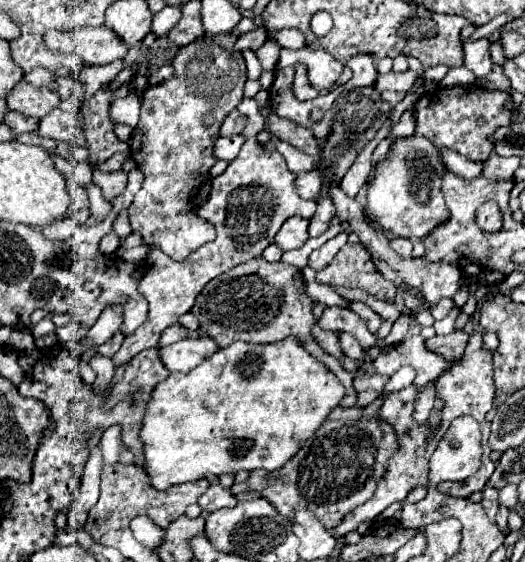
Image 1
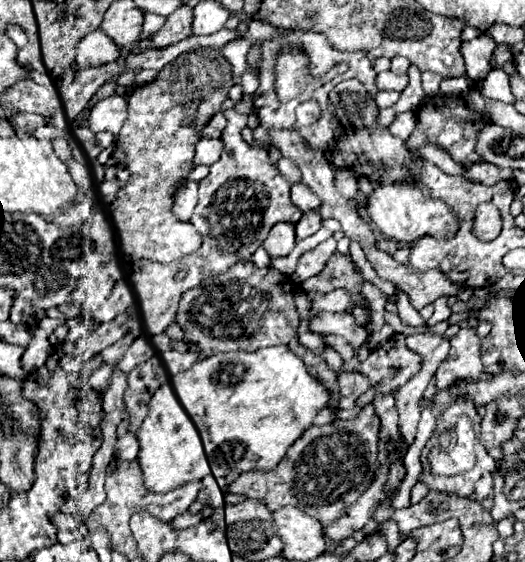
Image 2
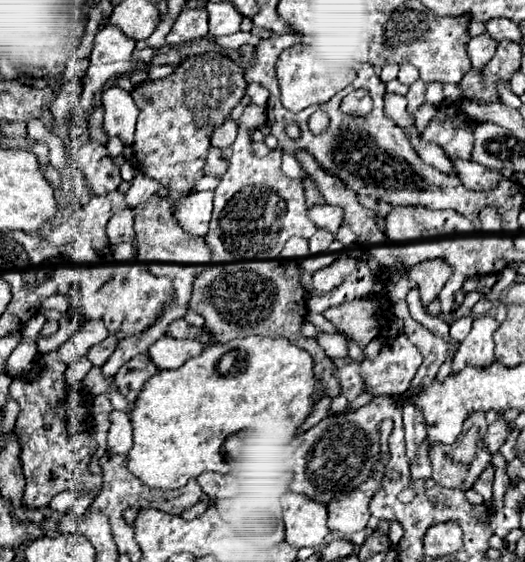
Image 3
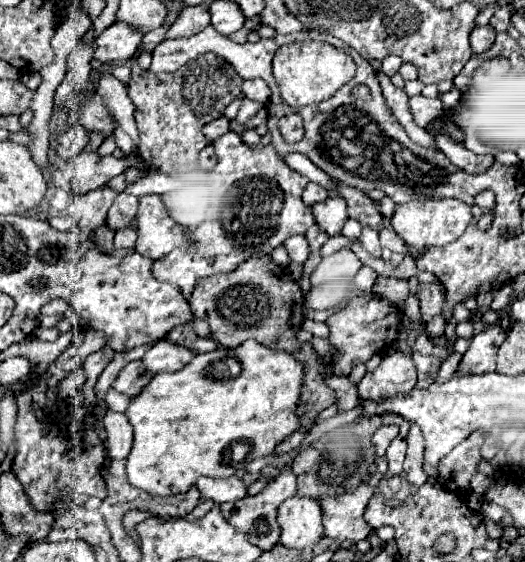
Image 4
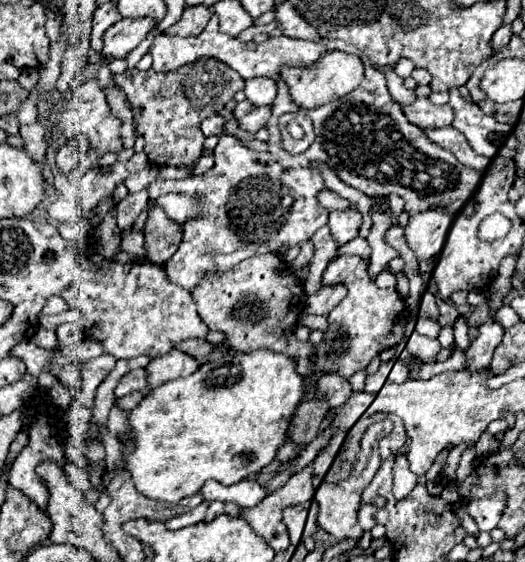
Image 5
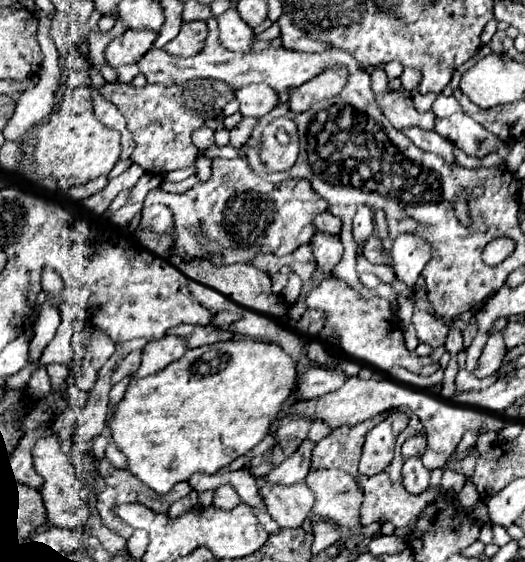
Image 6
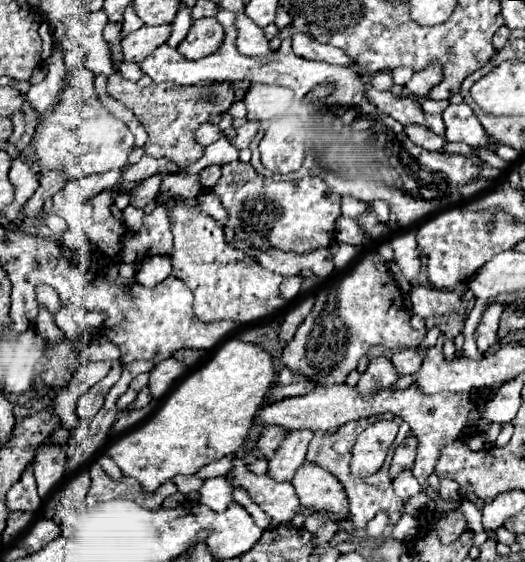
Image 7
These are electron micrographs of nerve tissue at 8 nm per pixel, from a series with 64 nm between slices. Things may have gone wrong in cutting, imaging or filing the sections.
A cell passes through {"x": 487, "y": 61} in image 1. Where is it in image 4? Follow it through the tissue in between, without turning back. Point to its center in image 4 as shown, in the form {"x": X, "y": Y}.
{"x": 482, "y": 38}

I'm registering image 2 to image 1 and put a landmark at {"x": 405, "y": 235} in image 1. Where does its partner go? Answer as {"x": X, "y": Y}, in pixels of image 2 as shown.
{"x": 396, "y": 238}

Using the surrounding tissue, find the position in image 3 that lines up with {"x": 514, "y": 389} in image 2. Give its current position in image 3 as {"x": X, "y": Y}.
{"x": 524, "y": 387}

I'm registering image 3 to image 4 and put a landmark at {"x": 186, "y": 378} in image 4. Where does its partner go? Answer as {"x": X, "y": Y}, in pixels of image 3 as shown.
{"x": 186, "y": 373}

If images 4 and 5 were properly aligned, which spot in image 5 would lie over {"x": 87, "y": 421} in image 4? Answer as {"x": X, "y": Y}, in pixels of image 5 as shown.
{"x": 90, "y": 426}

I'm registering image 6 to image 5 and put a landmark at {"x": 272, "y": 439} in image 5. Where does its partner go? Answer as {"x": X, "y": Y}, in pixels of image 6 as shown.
{"x": 266, "y": 425}

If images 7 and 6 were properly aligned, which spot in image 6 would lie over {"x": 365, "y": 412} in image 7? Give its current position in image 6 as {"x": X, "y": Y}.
{"x": 379, "y": 408}

